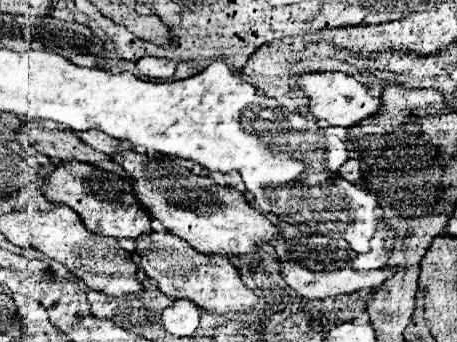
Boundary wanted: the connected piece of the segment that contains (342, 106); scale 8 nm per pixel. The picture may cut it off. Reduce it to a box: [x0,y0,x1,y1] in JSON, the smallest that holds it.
[297,72,381,128]

